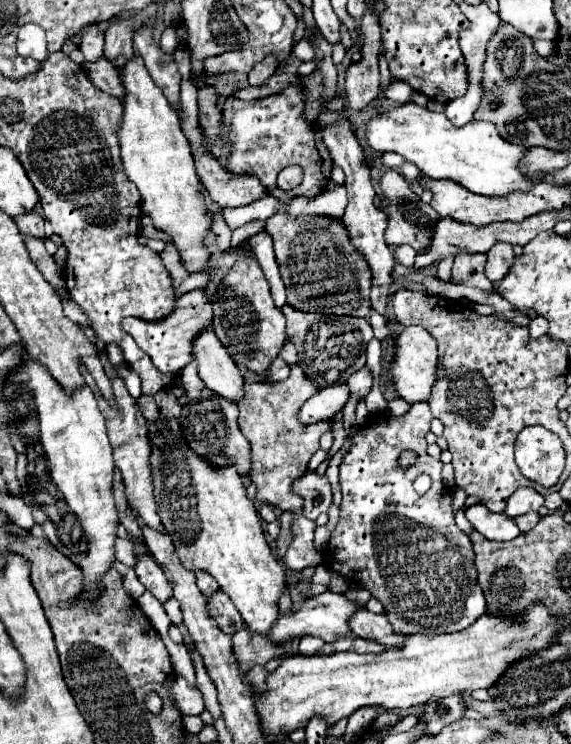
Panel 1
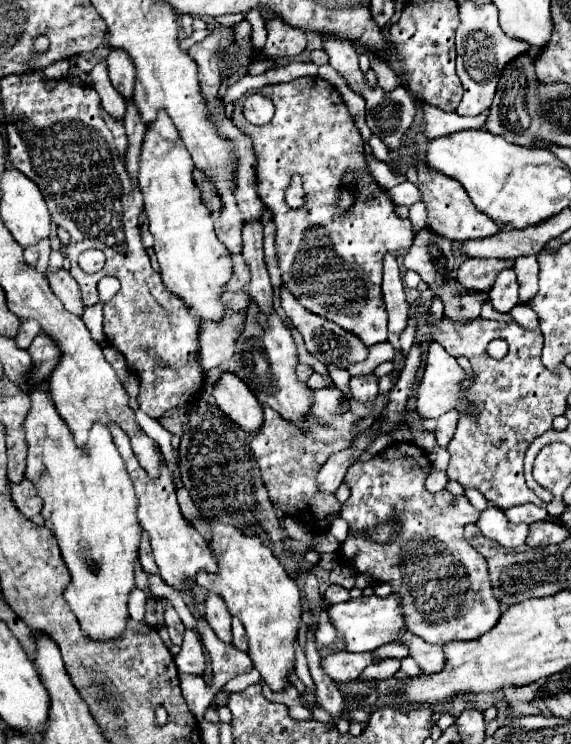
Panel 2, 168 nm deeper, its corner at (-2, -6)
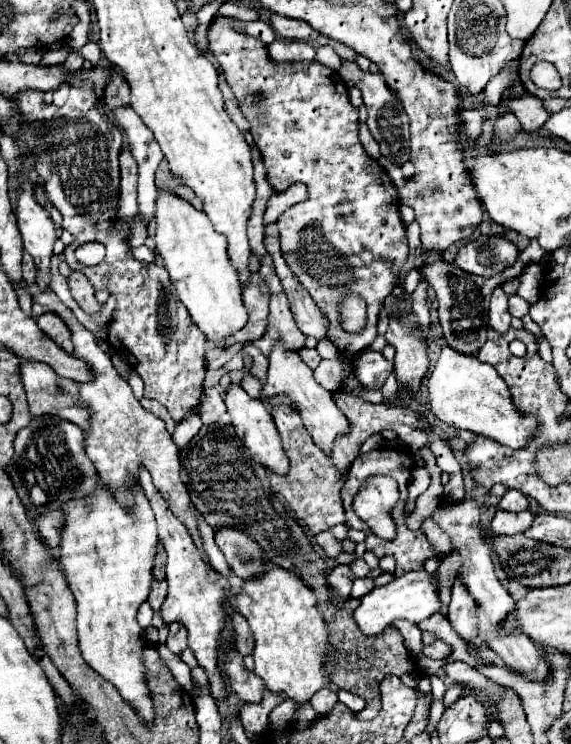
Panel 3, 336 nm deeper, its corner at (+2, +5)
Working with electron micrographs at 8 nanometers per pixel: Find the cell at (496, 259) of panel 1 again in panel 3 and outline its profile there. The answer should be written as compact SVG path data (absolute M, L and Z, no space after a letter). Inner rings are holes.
M498 285L492 293L490 301L490 327L498 333L504 333L510 327L510 313L508 313L508 295L504 293L502 285Z

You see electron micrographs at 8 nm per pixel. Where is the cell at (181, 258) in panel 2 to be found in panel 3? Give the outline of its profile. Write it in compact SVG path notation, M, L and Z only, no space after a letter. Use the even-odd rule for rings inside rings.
M168 189L158 191L154 221L156 249L178 299L186 305L200 331L212 339L216 347L224 347L224 339L242 329L248 321L248 313L240 295L240 281L236 277L236 269L232 269L232 263L228 261L226 237L214 231L204 211L194 209L188 201Z

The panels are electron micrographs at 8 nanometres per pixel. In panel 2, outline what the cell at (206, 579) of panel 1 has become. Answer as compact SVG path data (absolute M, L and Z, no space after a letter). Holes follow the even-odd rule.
M208 594L204 606L206 606L206 620L212 626L212 630L216 632L216 636L222 642L232 644L232 616L230 616L226 604L220 602L216 594Z

